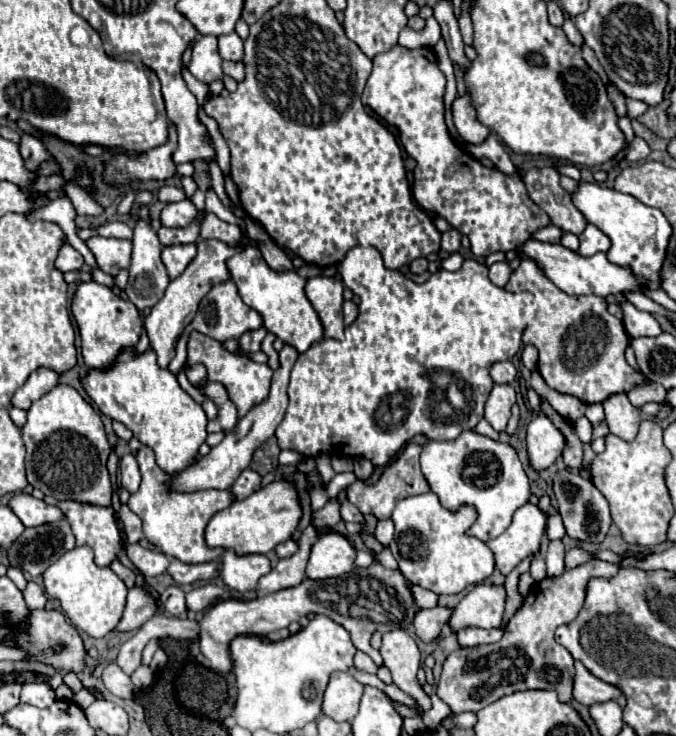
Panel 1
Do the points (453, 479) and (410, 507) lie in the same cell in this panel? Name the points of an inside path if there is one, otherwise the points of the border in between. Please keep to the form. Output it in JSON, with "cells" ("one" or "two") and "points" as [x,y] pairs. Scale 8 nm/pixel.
{"cells":"two","points":[[430,491],[438,495],[442,506],[448,510],[457,510],[464,504],[472,505],[477,510],[478,517],[469,531],[470,534]]}

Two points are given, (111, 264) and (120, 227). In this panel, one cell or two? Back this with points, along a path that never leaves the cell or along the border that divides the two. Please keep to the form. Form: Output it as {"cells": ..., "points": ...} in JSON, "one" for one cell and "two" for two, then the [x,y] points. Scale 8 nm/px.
{"cells":"two","points":[[85,241],[85,239],[88,239],[90,238],[90,236],[93,235],[100,235],[104,236],[105,238],[121,238],[124,240],[132,241]]}

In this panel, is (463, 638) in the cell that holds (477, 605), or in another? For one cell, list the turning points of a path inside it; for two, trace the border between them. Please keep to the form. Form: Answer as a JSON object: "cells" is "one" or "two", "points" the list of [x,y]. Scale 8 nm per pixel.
{"cells":"two","points":[[457,633],[460,632],[460,630],[465,630],[468,628],[490,629],[497,628],[498,626],[503,625]]}

